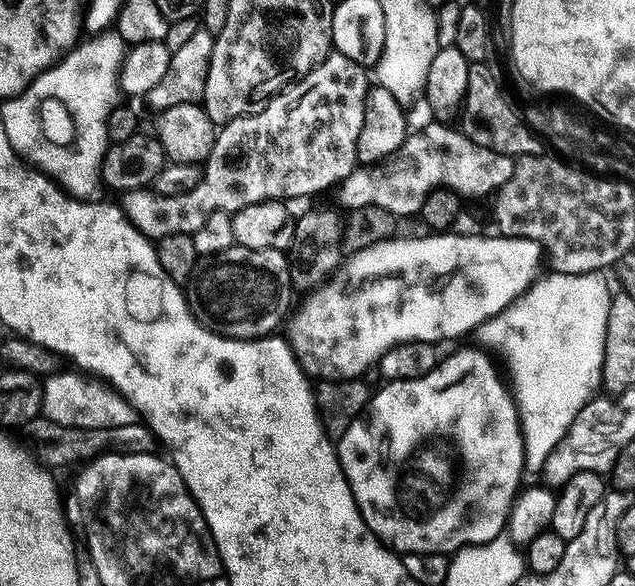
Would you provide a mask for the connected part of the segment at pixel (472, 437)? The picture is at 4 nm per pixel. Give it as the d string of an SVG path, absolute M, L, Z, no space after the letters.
M458 349L455 353L450 353L447 357L443 356L438 364L433 368L427 368L425 371L419 372L417 377L409 378L406 381L388 381L381 387L379 393L375 392L368 402L368 408L364 415L360 415L342 432L341 437L337 438L336 448L338 451L338 458L340 459L340 467L344 471L344 475L348 479L348 487L352 491L352 495L356 499L356 507L360 511L360 515L364 519L364 523L382 540L383 545L389 547L393 552L401 555L403 553L445 553L453 555L457 553L463 546L480 545L488 543L489 540L496 539L497 536L503 535L506 528L506 516L510 513L510 505L514 502L514 498L520 492L520 486L523 484L524 478L524 462L522 451L522 428L518 423L518 407L514 404L513 392L508 388L507 382L498 374L496 366L490 362L490 357L486 353L481 353L478 349Z

